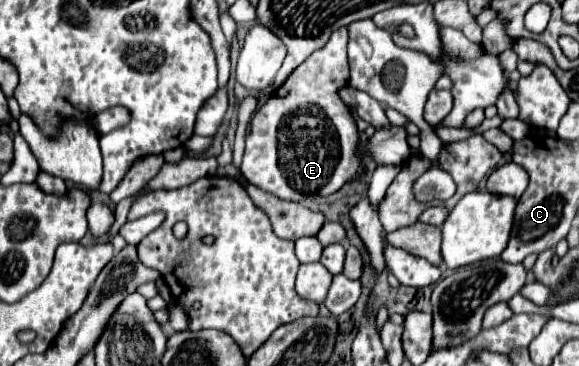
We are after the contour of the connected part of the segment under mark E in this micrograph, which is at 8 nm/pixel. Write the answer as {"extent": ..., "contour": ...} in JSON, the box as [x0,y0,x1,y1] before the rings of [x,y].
{"extent":[241,27,367,201],"contour":[[[347,27],[337,29],[331,35],[329,43],[323,49],[315,51],[303,65],[299,65],[297,71],[293,71],[293,75],[289,75],[289,79],[283,83],[283,87],[277,89],[277,93],[273,93],[269,101],[255,111],[251,119],[251,133],[245,139],[245,155],[241,163],[241,173],[247,183],[253,183],[259,189],[287,201],[301,201],[303,197],[333,193],[345,183],[361,179],[365,175],[367,165],[363,163],[359,151],[361,135],[349,107],[339,97],[339,89],[349,81],[347,43]]]}

